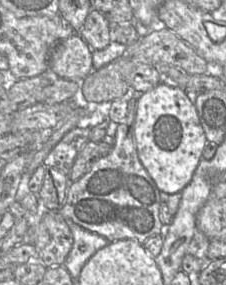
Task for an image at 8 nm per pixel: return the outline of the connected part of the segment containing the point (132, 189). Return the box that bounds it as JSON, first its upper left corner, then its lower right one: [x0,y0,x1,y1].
[59,97,164,244]

